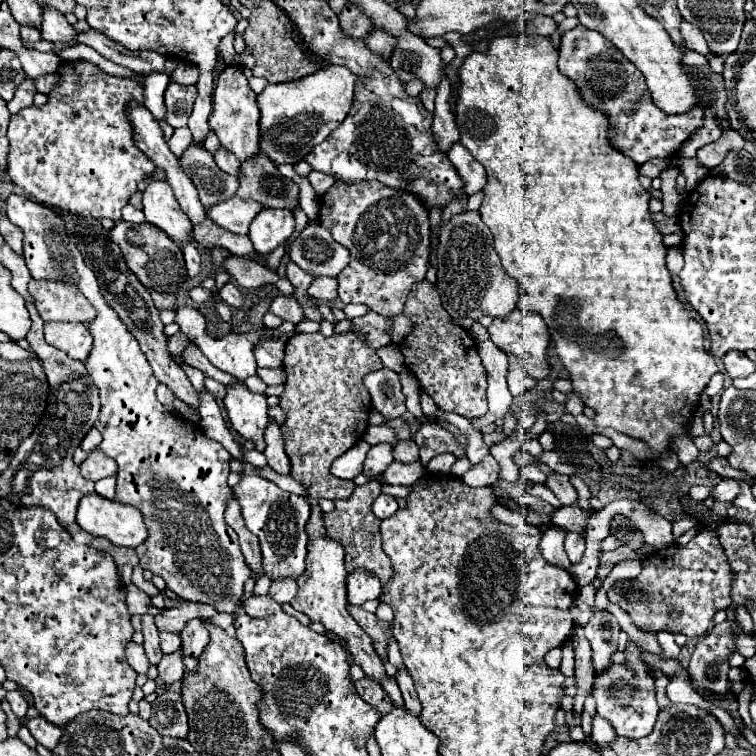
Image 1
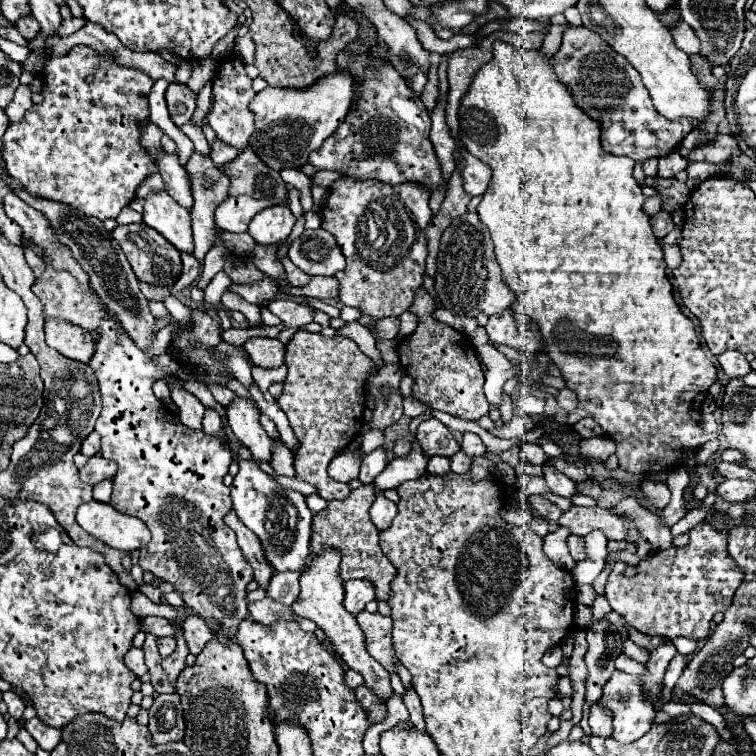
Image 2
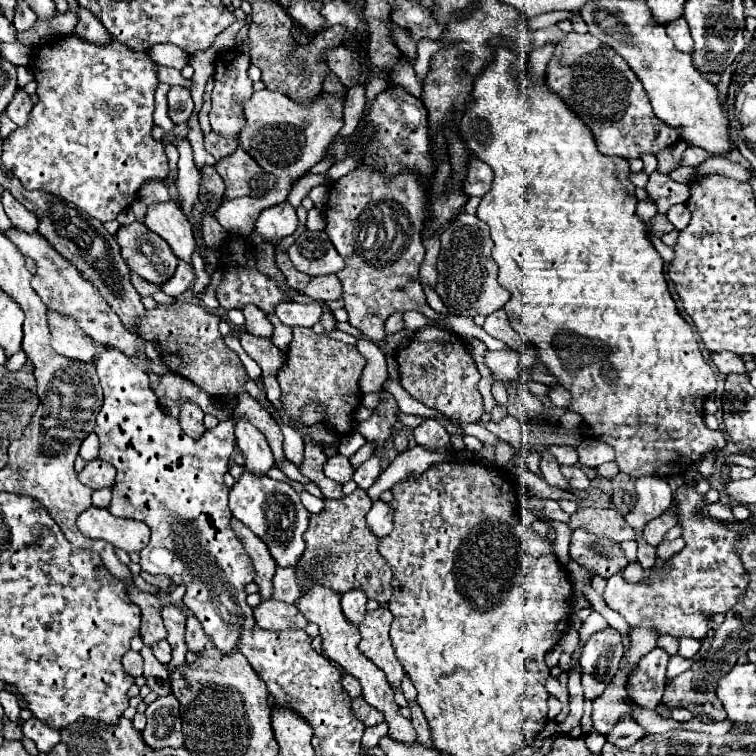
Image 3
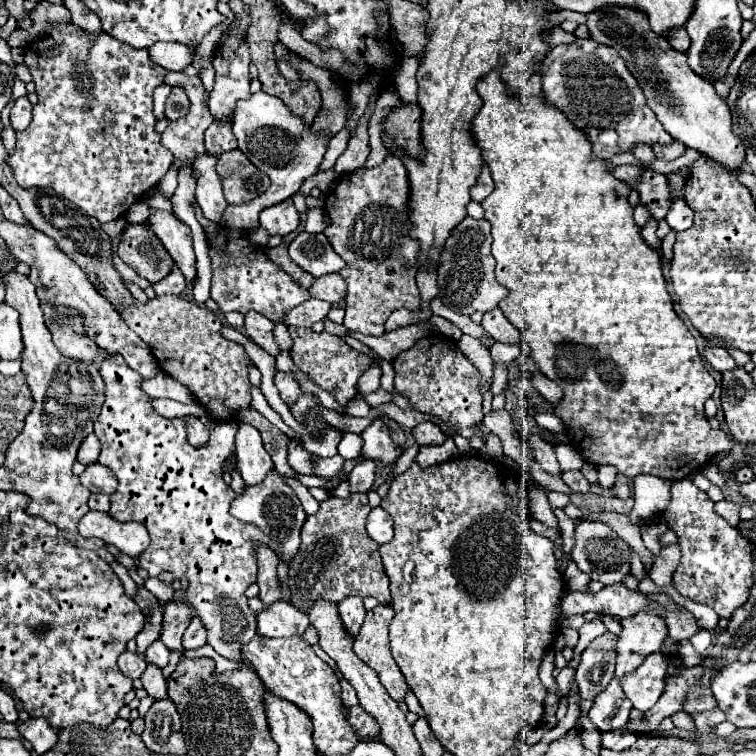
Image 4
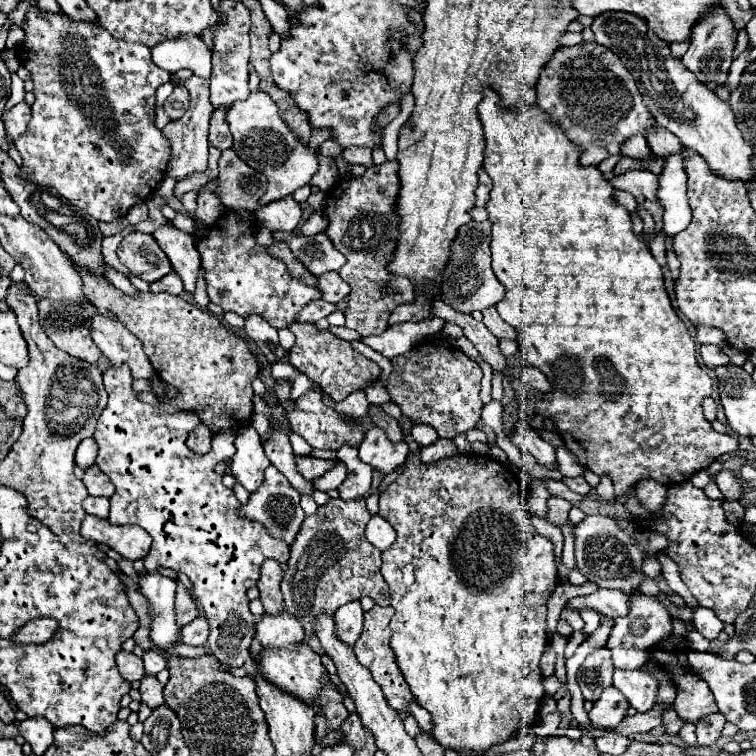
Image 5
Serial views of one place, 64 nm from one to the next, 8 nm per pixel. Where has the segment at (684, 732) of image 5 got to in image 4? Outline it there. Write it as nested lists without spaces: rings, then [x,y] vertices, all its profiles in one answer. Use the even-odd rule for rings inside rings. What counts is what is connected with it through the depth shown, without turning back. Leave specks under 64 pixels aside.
[[[676,712],[674,716],[672,716],[672,722],[674,722],[674,726],[678,726],[678,728],[684,728],[684,730],[688,730],[690,732],[690,736],[696,732],[696,728],[694,728],[694,720],[692,720],[692,716],[690,714],[686,714],[686,712]]]

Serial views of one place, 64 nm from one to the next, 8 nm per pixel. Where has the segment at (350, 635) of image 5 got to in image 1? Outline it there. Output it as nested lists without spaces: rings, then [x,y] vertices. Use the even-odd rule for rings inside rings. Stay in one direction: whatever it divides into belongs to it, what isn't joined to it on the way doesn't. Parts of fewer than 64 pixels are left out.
[[[356,568],[356,572],[348,574],[348,602],[350,604],[364,604],[366,600],[380,598],[382,584],[372,576],[372,572],[364,572],[364,568]]]

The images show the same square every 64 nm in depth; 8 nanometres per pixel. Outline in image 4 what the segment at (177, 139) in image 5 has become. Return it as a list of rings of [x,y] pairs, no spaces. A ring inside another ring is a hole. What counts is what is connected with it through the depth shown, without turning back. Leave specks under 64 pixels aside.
[[[166,72],[168,86],[182,86],[192,102],[190,114],[178,122],[170,122],[162,134],[162,144],[174,154],[176,166],[192,162],[204,150],[204,130],[212,124],[212,116],[204,104],[204,86],[198,76],[188,78],[182,72]]]

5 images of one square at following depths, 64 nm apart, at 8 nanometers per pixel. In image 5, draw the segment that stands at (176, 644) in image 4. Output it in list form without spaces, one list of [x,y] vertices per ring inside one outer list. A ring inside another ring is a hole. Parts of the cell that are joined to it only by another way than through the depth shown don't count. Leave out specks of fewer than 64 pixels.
[[[178,582],[178,590],[176,590],[176,624],[180,624],[180,630],[182,630],[196,616],[198,616],[198,606],[196,606],[190,590],[186,590],[184,584]]]

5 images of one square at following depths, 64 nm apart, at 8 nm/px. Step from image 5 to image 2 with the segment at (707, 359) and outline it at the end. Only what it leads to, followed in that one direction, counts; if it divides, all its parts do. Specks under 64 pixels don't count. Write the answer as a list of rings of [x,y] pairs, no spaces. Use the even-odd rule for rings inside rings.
[[[726,350],[724,354],[720,354],[718,364],[728,378],[742,378],[752,370],[746,356],[742,352],[736,352],[736,350]]]

